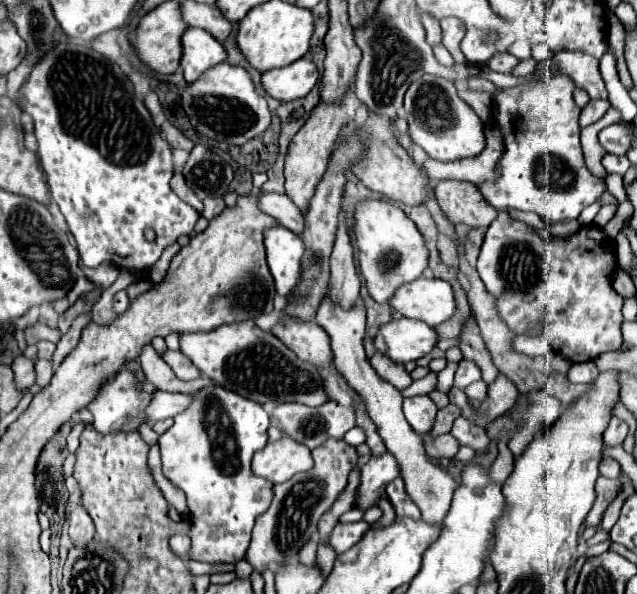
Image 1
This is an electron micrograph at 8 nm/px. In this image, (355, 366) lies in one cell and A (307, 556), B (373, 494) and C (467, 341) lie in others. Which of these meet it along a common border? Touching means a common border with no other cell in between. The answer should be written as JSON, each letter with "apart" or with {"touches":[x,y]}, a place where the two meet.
{"A":"apart","B":{"touches":[396,460]},"C":"apart"}

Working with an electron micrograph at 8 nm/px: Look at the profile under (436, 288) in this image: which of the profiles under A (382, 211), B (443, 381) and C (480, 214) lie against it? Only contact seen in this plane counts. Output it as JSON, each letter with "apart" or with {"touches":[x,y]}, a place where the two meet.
{"A":{"touches":[399,288]},"B":"apart","C":"apart"}

